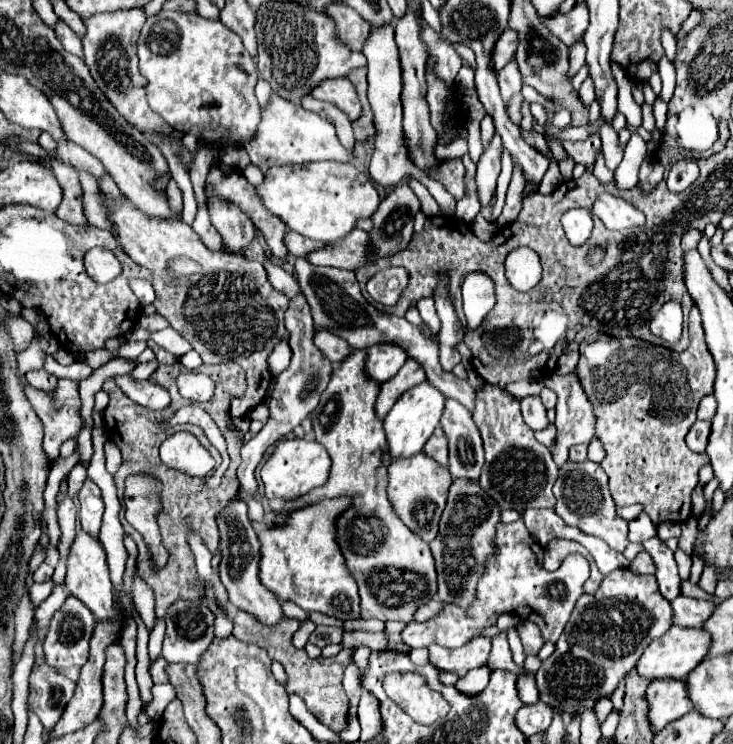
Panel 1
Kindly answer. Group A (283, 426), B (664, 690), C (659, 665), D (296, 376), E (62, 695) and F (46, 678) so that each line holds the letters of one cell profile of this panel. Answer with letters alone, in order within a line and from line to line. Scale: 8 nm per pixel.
A D
B
C
E F

